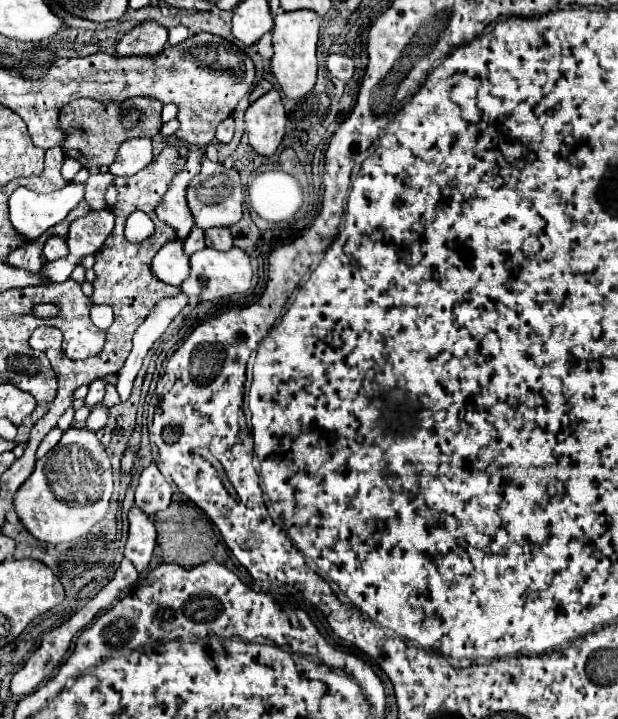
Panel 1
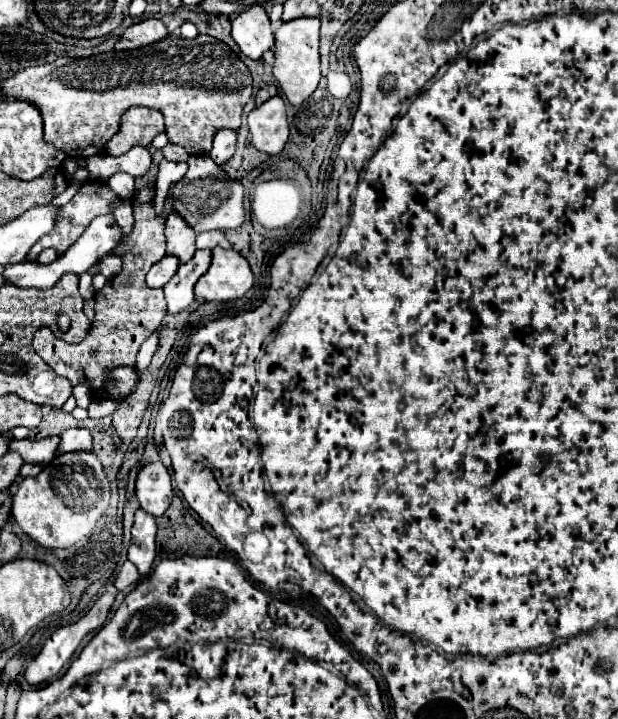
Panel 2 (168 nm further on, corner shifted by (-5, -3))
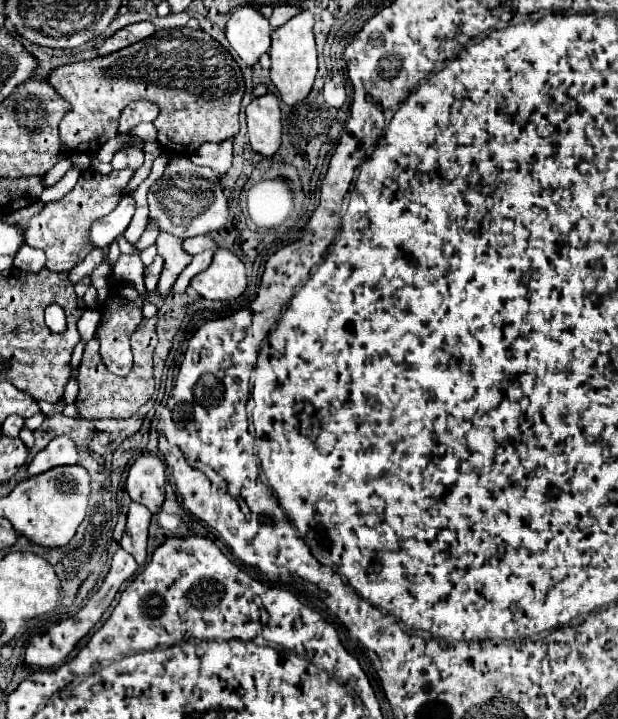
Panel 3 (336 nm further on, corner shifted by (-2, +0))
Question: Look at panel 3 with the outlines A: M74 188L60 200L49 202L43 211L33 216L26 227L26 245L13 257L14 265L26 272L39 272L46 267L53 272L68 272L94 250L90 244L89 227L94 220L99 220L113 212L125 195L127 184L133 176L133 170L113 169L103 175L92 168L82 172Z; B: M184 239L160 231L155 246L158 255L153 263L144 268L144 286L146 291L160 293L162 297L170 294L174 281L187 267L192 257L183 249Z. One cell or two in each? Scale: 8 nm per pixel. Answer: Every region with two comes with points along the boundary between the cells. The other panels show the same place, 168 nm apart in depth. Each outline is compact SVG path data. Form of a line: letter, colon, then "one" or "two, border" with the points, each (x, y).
A: two, border (26, 245), (40, 249), (45, 254), (45, 266)
B: two, border (158, 255), (162, 258), (163, 264), (156, 290)

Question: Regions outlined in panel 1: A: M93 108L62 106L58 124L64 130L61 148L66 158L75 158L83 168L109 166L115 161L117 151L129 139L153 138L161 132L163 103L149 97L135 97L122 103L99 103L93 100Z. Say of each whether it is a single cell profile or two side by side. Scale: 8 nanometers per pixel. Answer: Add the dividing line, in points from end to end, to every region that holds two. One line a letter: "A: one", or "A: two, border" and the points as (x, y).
A: one

